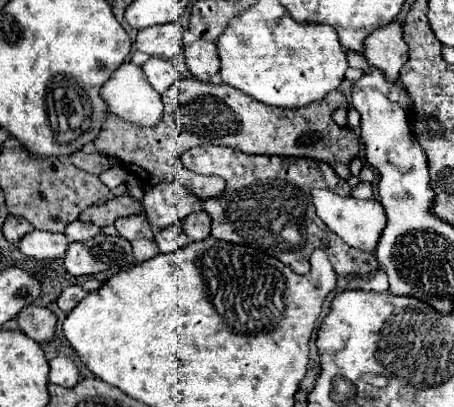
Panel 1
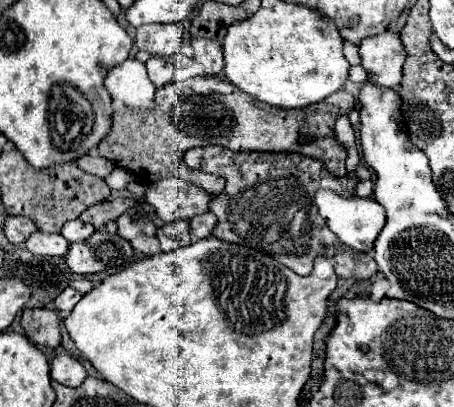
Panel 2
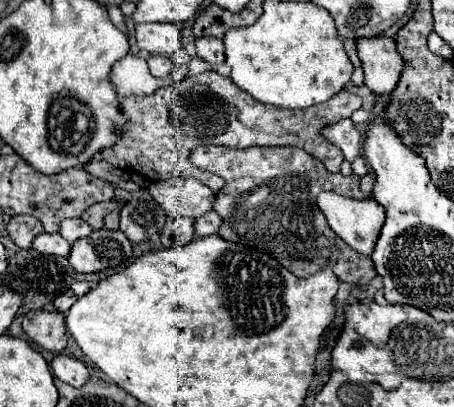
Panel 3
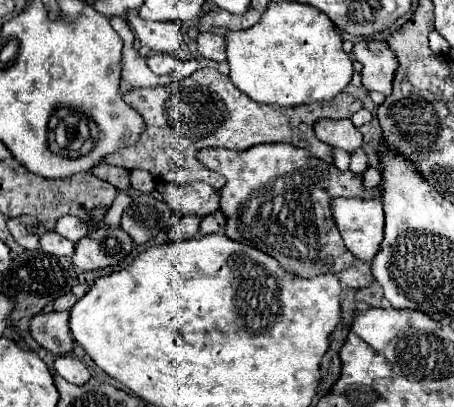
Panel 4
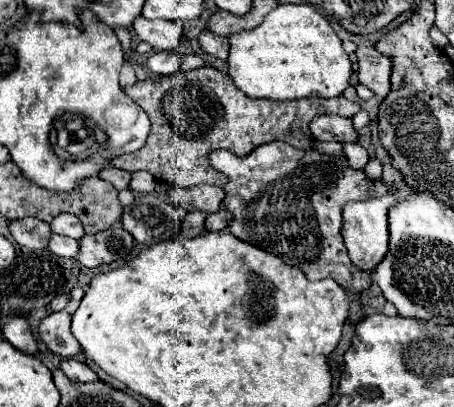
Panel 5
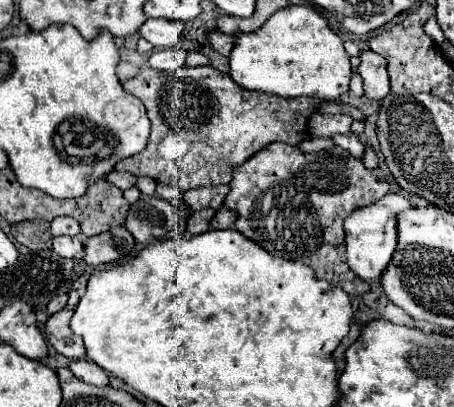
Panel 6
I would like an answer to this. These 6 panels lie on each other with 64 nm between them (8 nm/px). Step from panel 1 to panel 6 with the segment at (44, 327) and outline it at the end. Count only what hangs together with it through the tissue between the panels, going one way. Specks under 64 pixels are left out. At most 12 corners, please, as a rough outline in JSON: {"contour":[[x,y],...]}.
{"contour":[[72,312],[52,314],[44,336],[58,354],[84,358],[84,342],[70,330]]}

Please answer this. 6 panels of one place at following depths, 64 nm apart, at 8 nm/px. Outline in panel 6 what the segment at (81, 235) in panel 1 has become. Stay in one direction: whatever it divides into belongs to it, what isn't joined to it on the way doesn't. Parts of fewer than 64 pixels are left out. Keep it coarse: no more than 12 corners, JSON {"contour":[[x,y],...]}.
{"contour":[[72,216],[52,220],[54,236],[80,236],[80,224]]}

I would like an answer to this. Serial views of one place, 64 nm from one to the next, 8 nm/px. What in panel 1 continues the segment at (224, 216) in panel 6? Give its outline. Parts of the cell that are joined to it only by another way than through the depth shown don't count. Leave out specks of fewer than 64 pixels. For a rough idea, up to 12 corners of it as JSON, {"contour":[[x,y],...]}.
{"contour":[[206,212],[190,214],[182,224],[190,240],[210,236]]}

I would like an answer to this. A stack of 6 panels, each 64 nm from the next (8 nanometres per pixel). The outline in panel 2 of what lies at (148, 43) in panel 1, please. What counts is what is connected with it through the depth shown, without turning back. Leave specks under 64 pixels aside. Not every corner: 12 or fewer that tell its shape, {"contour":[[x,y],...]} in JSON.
{"contour":[[178,24],[136,30],[138,50],[170,58],[180,50]]}

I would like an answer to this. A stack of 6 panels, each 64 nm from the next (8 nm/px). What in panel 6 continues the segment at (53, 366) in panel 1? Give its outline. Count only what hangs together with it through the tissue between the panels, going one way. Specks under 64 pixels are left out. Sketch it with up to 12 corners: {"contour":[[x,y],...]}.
{"contour":[[88,360],[70,362],[68,370],[82,382],[108,384],[106,372]]}

